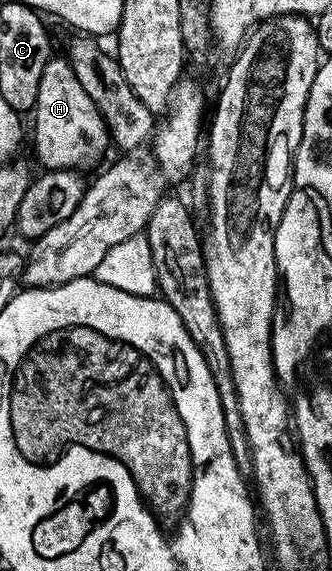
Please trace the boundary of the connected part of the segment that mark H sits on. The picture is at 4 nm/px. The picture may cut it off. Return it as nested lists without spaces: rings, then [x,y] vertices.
[[[51,56],[49,63],[44,67],[44,75],[40,75],[40,87],[32,110],[33,117],[34,153],[38,156],[43,170],[77,169],[86,171],[89,165],[96,164],[105,155],[106,148],[111,148],[112,140],[109,130],[106,129],[106,123],[100,115],[96,103],[92,103],[92,99],[88,99],[88,91],[84,91],[84,87],[80,87],[80,79],[76,79],[65,56]]]

